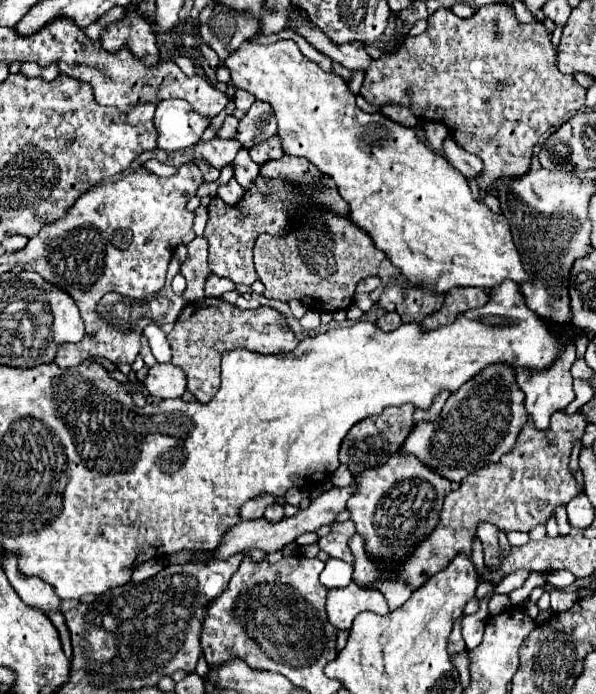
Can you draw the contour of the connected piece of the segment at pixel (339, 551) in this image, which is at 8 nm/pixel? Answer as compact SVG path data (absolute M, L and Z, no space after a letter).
M351 519L345 523L333 523L331 533L319 539L319 549L325 551L329 557L337 557L353 565L353 553L349 553L349 537L353 537L353 533L355 525Z

